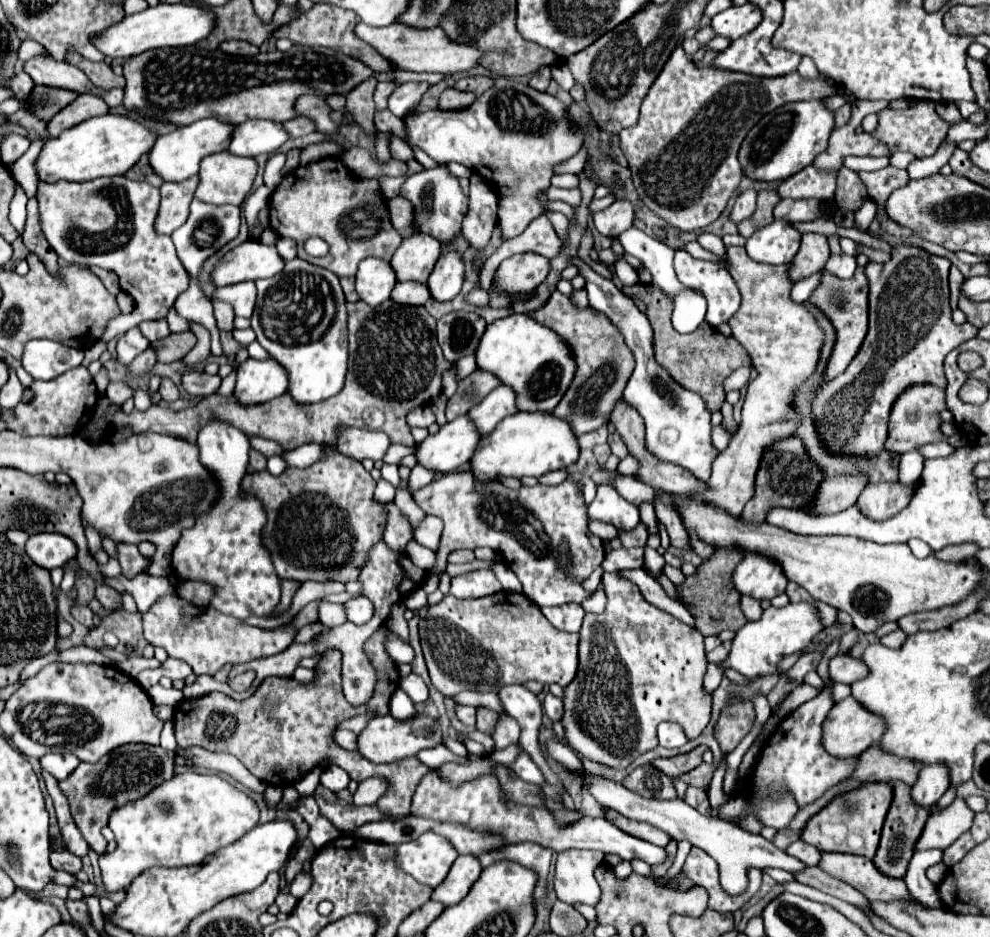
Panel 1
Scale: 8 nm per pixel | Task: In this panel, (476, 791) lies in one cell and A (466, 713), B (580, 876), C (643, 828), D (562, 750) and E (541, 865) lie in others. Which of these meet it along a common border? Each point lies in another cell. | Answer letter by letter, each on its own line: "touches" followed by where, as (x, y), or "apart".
A: apart
B: touches (583, 848)
C: touches (632, 834)
D: apart
E: touches (532, 841)

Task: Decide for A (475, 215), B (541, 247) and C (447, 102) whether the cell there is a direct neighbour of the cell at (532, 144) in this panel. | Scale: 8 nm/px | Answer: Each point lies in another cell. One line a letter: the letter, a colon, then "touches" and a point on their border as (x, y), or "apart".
A: touches (493, 191)
B: touches (525, 228)
C: touches (458, 109)

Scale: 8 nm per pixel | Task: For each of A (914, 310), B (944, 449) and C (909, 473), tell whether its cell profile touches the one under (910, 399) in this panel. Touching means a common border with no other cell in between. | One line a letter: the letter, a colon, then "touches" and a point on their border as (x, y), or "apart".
A: touches (896, 401)
B: touches (939, 441)
C: touches (909, 450)

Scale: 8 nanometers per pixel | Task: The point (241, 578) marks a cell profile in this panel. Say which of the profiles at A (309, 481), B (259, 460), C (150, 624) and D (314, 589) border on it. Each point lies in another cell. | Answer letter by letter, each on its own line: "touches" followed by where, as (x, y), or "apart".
A: touches (263, 526)
B: touches (248, 460)
C: touches (226, 613)
D: touches (257, 616)

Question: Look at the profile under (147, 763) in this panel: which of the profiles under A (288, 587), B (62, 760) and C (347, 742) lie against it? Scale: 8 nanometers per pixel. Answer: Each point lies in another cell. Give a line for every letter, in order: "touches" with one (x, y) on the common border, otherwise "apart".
A: apart
B: touches (71, 772)
C: apart

